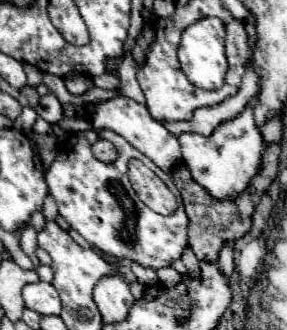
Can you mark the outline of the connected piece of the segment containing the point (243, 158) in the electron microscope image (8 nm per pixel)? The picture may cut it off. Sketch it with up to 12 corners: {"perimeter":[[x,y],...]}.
{"perimeter":[[247,110],[209,136],[183,132],[193,180],[231,200],[261,168],[265,140]]}

